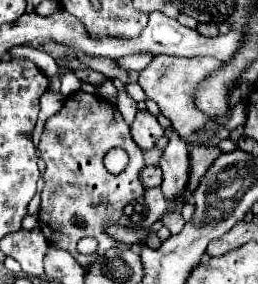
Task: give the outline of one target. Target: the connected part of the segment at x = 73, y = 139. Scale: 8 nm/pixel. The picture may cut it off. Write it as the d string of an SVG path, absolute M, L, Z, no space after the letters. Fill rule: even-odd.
M82 90L70 94L66 98L62 110L46 122L38 150L46 164L42 210L38 216L40 230L44 232L44 236L50 244L54 244L62 250L68 250L86 268L104 250L116 246L116 242L104 234L106 222L132 226L132 220L126 218L124 208L128 204L132 204L134 200L142 198L142 192L144 192L144 188L138 180L138 172L144 168L142 150L138 150L138 146L134 146L130 128L128 128L126 120L122 118L120 110L114 104L110 104L108 100L104 100L96 94L82 92ZM56 132L62 132L64 138L56 140ZM114 146L124 148L130 156L126 170L118 176L110 174L102 162L106 152ZM80 222L84 222L86 226L82 228ZM86 236L92 236L98 240L98 254L82 256L78 252L76 246Z

